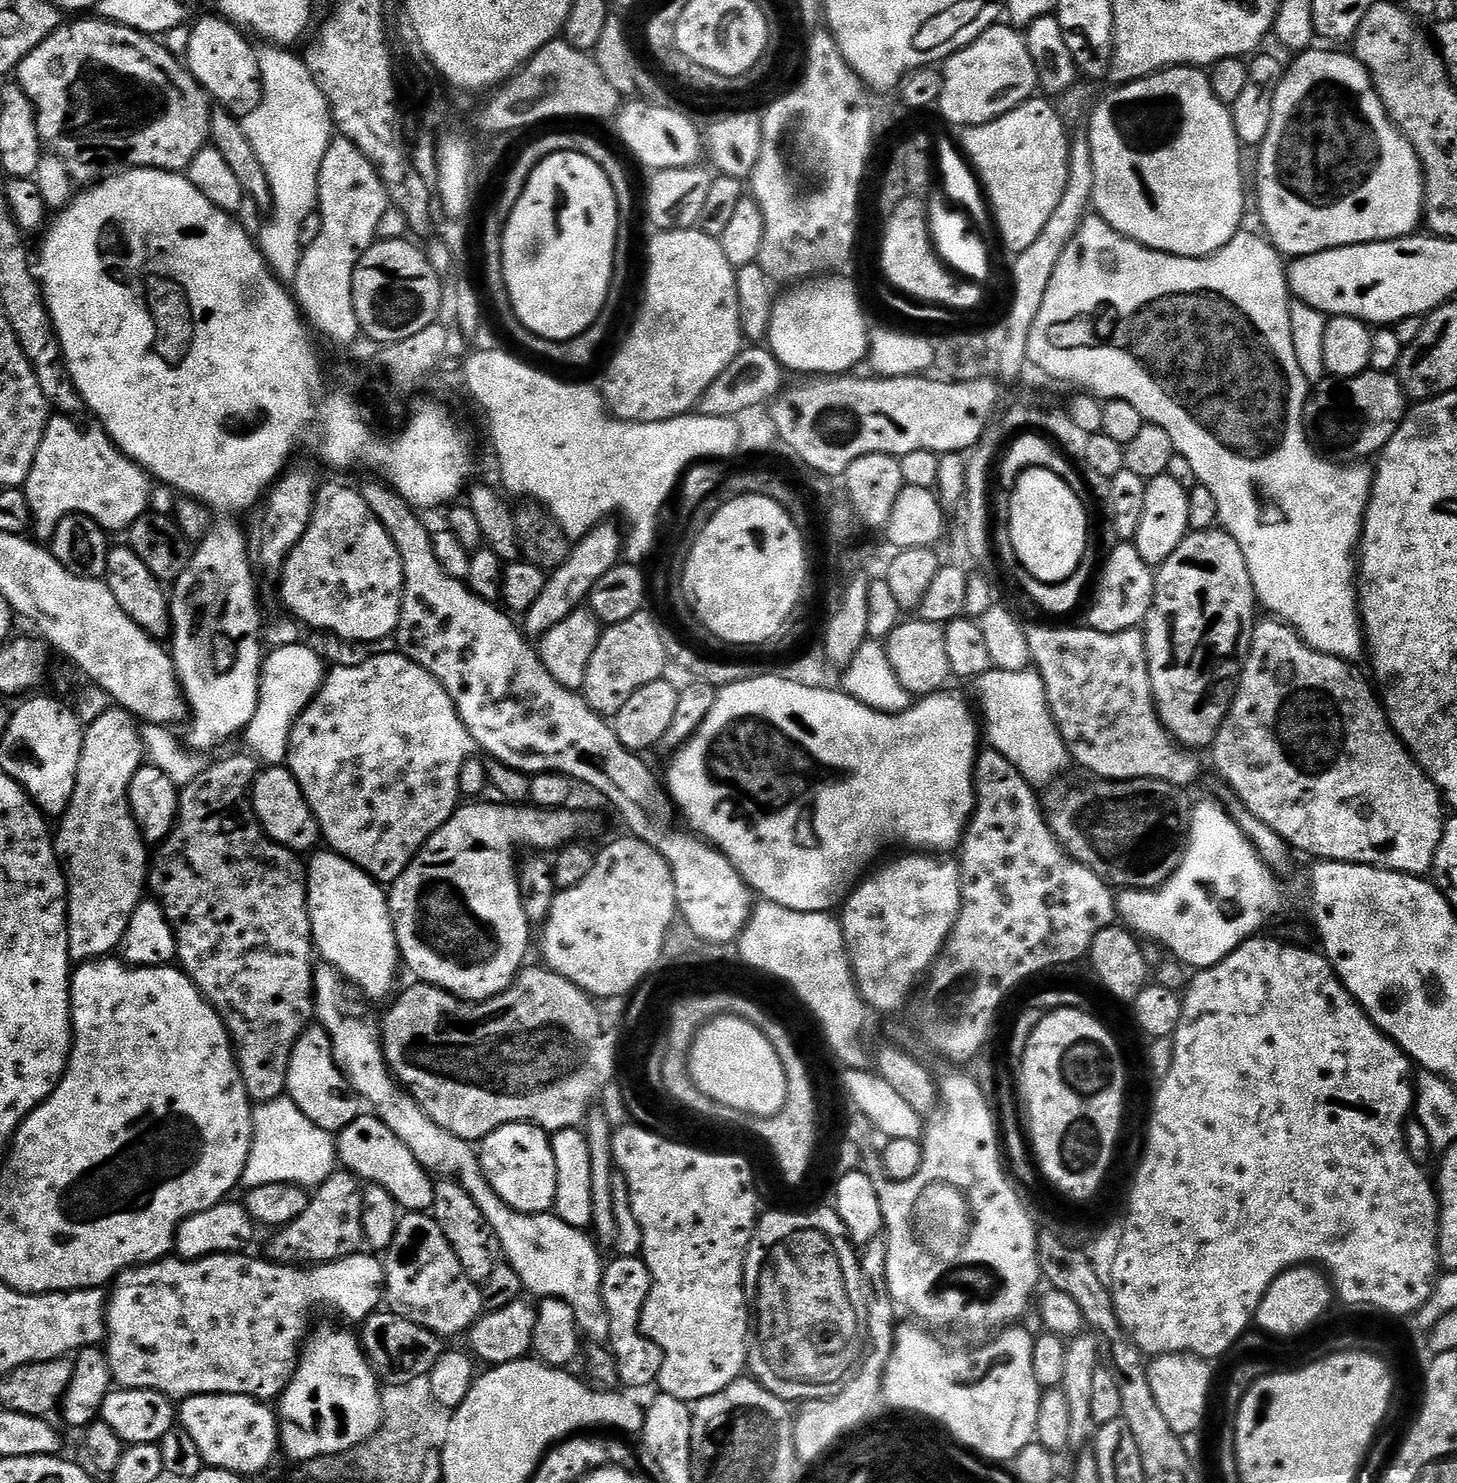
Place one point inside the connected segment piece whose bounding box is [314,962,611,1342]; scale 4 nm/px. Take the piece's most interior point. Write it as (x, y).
(552, 1258)

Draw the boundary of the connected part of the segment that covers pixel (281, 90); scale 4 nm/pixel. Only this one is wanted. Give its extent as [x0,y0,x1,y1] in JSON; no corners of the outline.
[242,46,334,282]

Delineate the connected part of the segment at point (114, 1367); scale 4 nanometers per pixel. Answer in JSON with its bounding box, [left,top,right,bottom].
[106,1250,386,1402]

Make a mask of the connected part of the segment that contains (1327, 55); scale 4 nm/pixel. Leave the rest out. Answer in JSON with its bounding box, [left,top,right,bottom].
[1256,46,1424,258]

